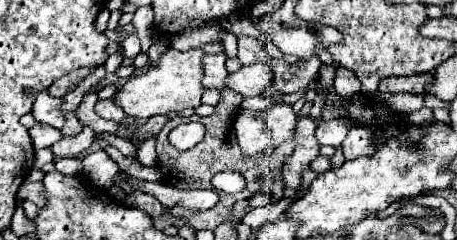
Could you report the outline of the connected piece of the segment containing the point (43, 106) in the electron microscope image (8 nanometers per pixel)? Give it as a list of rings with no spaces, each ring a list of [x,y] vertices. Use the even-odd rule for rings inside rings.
[[[47,91],[37,93],[37,99],[33,103],[31,113],[39,125],[49,125],[49,127],[61,129],[65,123],[65,117],[61,113],[61,99],[51,97]]]

